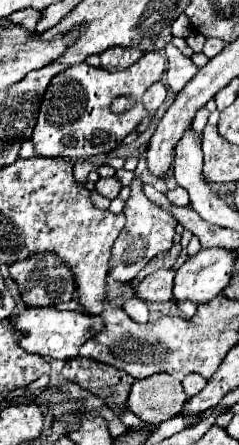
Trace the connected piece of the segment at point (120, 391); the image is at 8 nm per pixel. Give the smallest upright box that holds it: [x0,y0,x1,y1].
[62,357,134,415]

